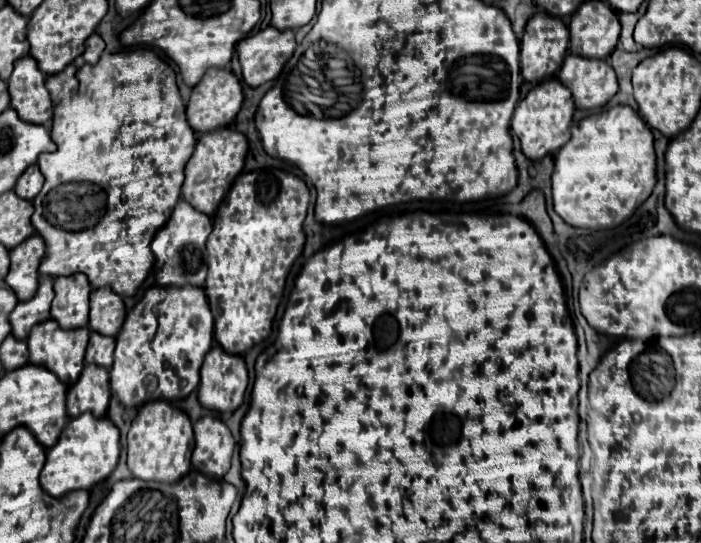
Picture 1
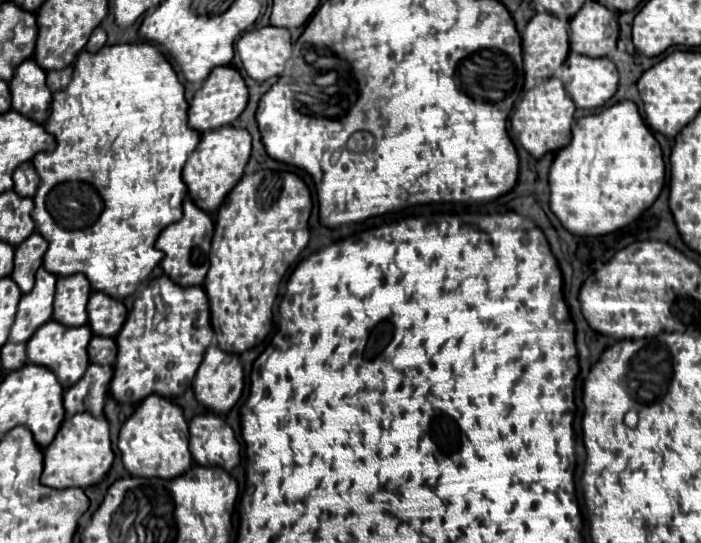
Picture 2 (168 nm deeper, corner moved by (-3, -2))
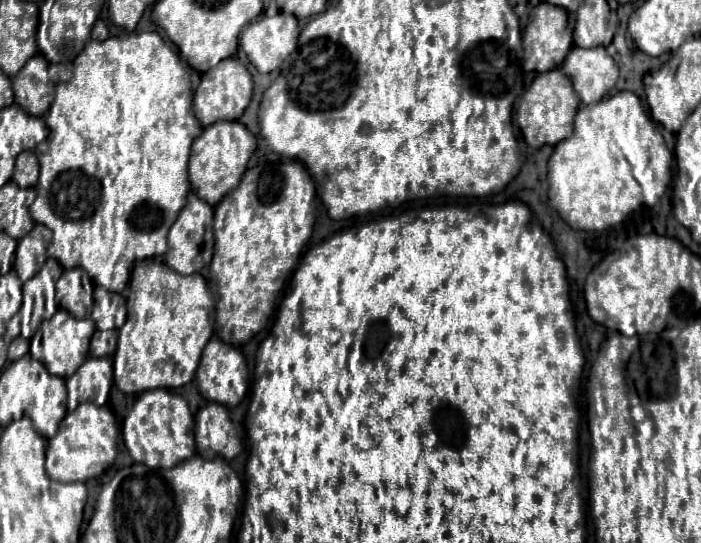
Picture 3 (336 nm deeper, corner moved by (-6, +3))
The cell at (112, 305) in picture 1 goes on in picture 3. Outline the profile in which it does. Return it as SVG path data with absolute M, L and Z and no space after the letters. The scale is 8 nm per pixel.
M96 285L94 288L94 309L90 313L92 321L98 329L119 329L127 319L127 309L124 298L117 293L106 291Z

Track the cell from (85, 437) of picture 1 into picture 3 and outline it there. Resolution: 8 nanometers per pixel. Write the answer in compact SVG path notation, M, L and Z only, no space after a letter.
M92 401L80 405L64 417L56 437L48 441L46 473L54 481L88 481L102 475L114 463L117 455L119 423L107 405L97 406Z

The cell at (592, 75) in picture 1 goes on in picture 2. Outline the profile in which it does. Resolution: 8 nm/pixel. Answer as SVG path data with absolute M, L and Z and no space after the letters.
M569 54L561 80L577 108L591 110L605 104L619 86L619 72L607 58Z

